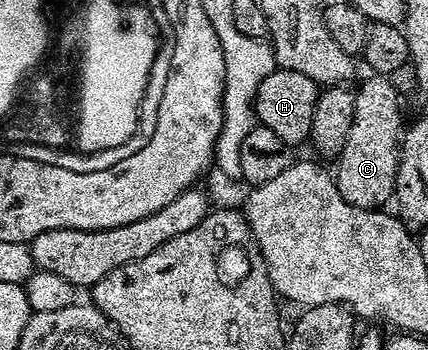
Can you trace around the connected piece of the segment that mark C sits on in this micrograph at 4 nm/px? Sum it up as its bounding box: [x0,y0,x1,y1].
[335,74,403,210]

